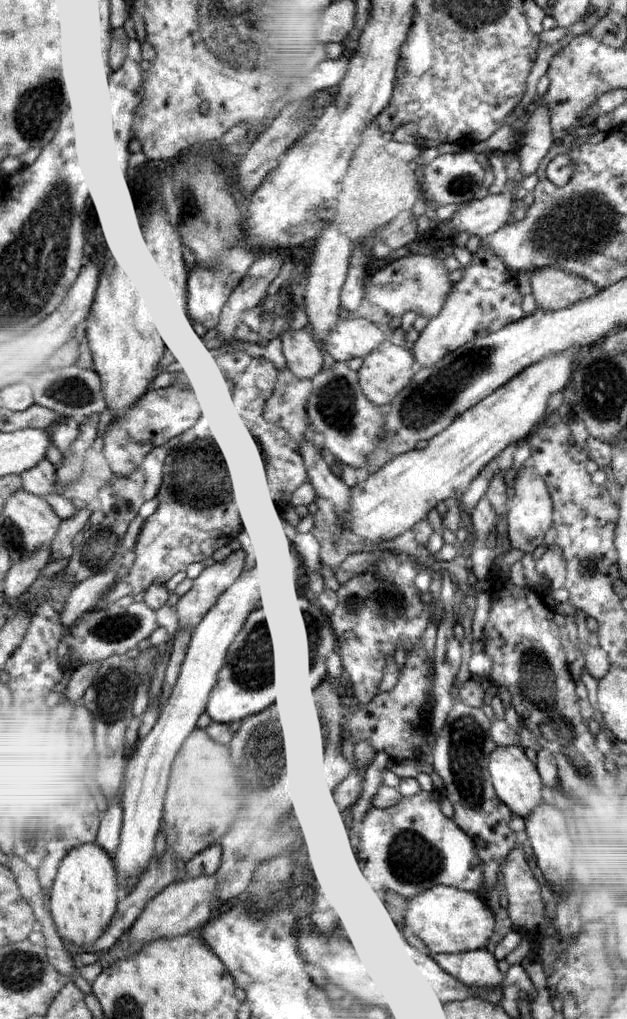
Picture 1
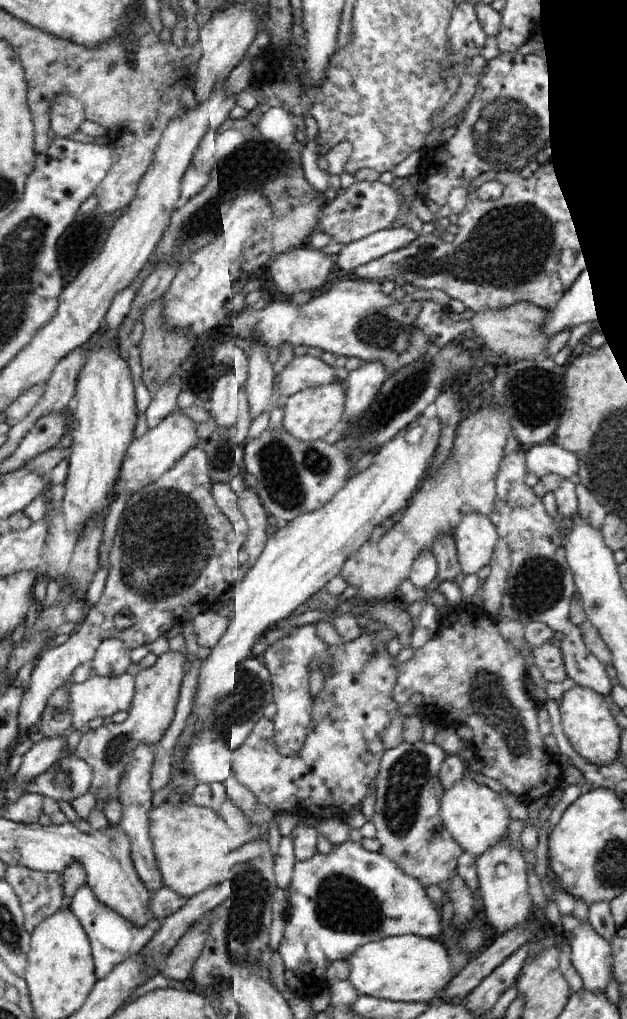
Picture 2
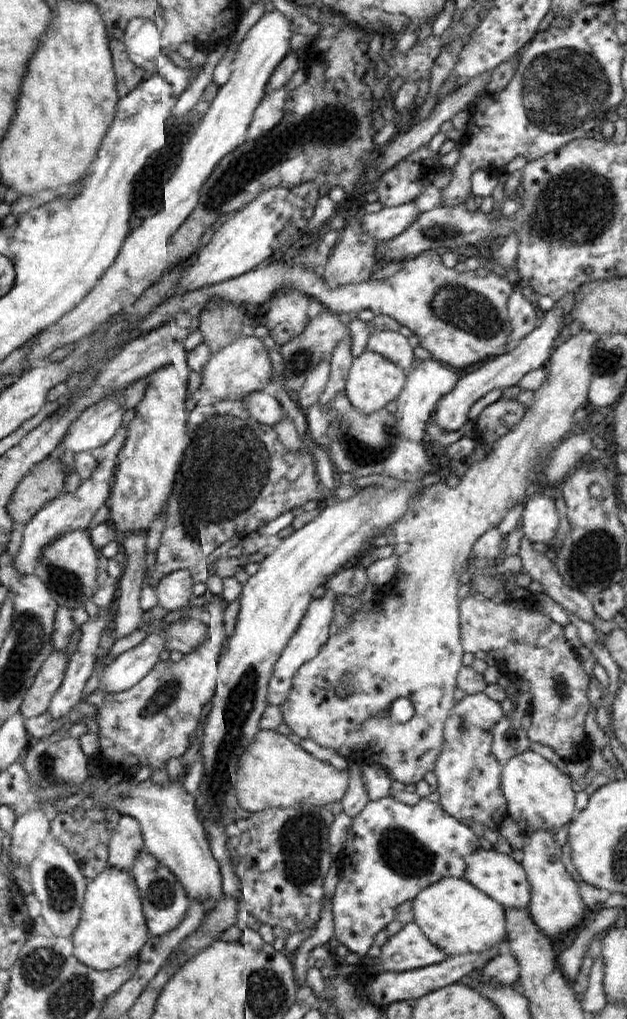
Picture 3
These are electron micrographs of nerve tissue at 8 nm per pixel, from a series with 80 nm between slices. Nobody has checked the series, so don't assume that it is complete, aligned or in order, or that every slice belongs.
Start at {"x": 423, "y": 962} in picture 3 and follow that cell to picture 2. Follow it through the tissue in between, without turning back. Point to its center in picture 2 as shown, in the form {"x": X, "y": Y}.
{"x": 368, "y": 1007}

